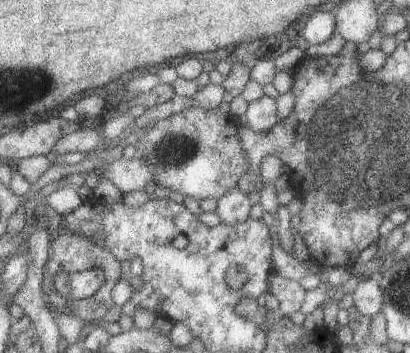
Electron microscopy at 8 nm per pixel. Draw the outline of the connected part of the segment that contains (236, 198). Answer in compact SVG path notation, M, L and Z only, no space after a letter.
M239 187L231 190L231 194L219 199L219 208L216 213L226 225L237 226L237 224L249 222L253 216L251 210L253 210L253 200Z

